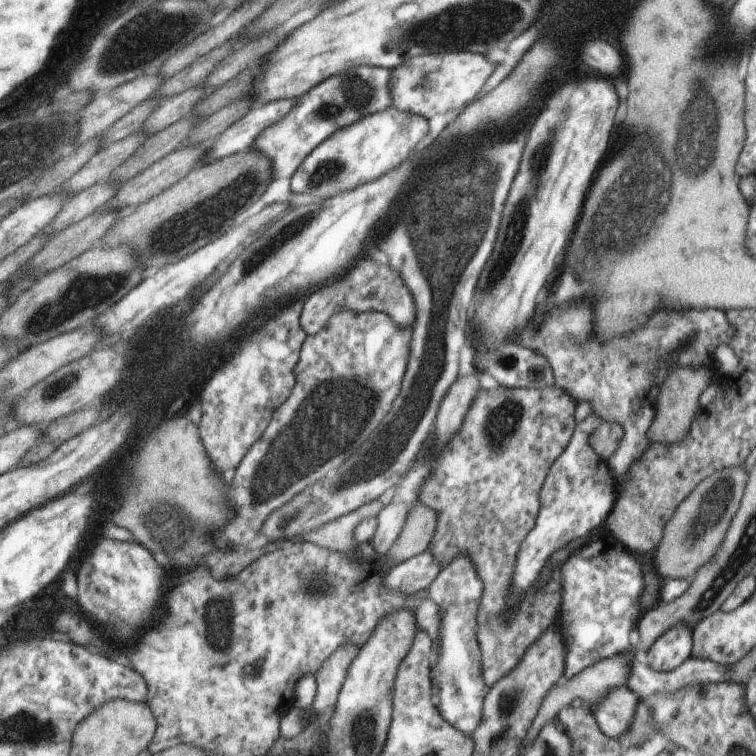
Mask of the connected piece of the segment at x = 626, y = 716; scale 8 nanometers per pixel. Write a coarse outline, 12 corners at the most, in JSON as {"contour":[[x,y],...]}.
{"contour":[[610,688],[589,710],[604,735],[631,724],[637,697]]}

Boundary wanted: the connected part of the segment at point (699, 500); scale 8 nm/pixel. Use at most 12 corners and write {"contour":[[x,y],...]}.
{"contour":[[748,474],[704,477],[651,554],[659,577],[691,582],[718,549]]}

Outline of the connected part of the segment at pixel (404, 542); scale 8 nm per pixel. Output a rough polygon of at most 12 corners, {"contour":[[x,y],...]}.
{"contour":[[409,508],[407,520],[384,559],[391,566],[427,550],[436,512]]}

